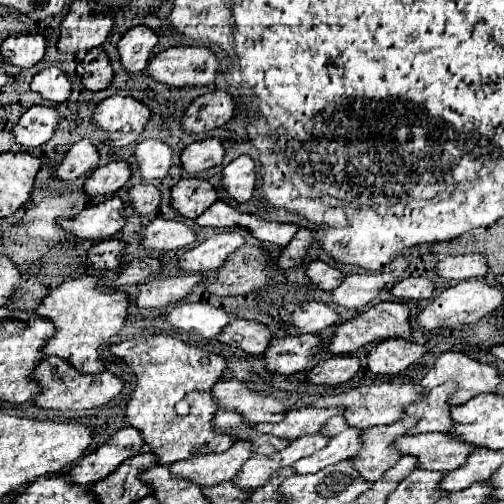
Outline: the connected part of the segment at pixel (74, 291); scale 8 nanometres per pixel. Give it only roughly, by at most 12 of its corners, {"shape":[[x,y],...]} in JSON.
{"shape":[[68,280],[36,310],[56,324],[44,354],[100,374],[130,296]]}

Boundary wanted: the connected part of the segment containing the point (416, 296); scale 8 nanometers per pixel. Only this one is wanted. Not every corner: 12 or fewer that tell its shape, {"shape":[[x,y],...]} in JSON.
{"shape":[[410,276],[392,286],[400,300],[428,300],[436,284]]}

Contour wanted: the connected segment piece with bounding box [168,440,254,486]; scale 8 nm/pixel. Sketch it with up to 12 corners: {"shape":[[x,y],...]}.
{"shape":[[238,440],[224,452],[208,452],[170,464],[174,476],[200,486],[232,480],[252,454]]}

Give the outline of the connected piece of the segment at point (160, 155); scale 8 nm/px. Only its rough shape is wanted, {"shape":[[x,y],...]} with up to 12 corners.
{"shape":[[142,140],[136,158],[144,180],[162,180],[174,166],[174,148]]}

